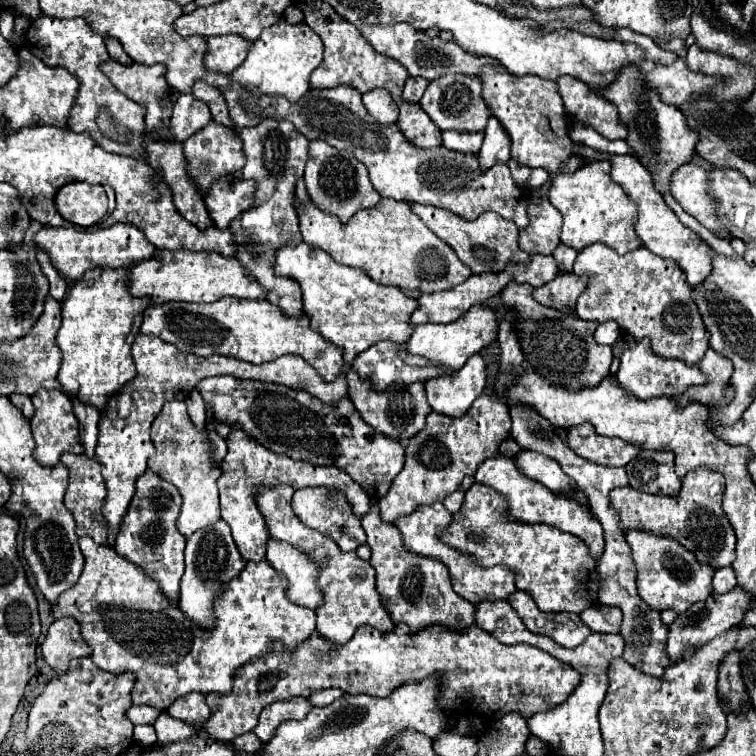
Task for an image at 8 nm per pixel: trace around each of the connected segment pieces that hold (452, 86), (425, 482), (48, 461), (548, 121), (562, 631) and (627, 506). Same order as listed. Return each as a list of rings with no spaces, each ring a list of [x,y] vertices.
[[[450,74],[430,82],[428,90],[420,100],[422,110],[432,118],[440,130],[458,130],[458,132],[482,132],[488,122],[488,106],[480,100],[480,80],[466,74]]]
[[[482,394],[472,402],[470,410],[462,418],[430,412],[426,426],[406,444],[404,468],[380,504],[382,520],[394,522],[398,516],[406,516],[422,504],[444,500],[462,484],[464,476],[474,476],[486,458],[498,454],[498,446],[508,438],[508,434],[510,412],[500,398],[496,400],[496,396]]]
[[[40,390],[32,396],[32,404],[36,408],[34,416],[32,416],[32,434],[36,440],[36,452],[34,458],[44,464],[44,466],[54,466],[60,462],[60,454],[62,452],[74,452],[74,454],[84,454],[84,448],[80,444],[78,438],[78,420],[72,412],[72,402],[68,400],[68,396],[64,396],[64,392],[60,390]]]
[[[484,66],[478,76],[484,84],[482,96],[490,112],[502,122],[512,138],[512,158],[530,168],[544,168],[556,174],[572,156],[574,142],[568,136],[566,112],[556,82],[538,76],[512,76],[504,66]]]
[[[518,590],[516,594],[508,596],[506,602],[510,602],[514,610],[518,610],[520,620],[530,632],[548,636],[564,648],[576,648],[590,636],[590,628],[576,614],[544,614],[538,610],[536,602],[532,600],[532,596],[528,596],[528,592]]]
[[[696,468],[682,478],[682,488],[678,496],[662,496],[662,494],[644,494],[630,486],[616,488],[610,494],[612,506],[620,512],[622,530],[648,530],[662,536],[672,536],[684,548],[694,552],[696,560],[702,564],[710,564],[714,568],[730,566],[734,560],[736,536],[734,528],[722,512],[722,492],[724,492],[724,476],[716,470]]]

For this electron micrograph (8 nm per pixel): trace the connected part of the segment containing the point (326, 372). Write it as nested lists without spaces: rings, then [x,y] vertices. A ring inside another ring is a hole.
[[[222,298],[212,304],[188,304],[188,302],[166,302],[162,306],[150,306],[144,312],[142,334],[158,336],[164,342],[174,344],[178,350],[194,356],[234,356],[252,364],[266,364],[284,354],[296,354],[312,364],[320,372],[322,380],[334,380],[336,372],[346,370],[340,348],[328,344],[320,332],[312,330],[308,316],[288,318],[280,308],[268,300],[240,300]]]

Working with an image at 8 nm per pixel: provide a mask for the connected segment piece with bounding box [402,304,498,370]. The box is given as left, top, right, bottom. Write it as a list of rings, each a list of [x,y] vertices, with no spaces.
[[[476,304],[456,322],[416,326],[408,344],[404,344],[402,348],[408,350],[410,354],[418,354],[418,356],[432,360],[434,364],[442,364],[442,366],[450,366],[454,370],[460,370],[472,354],[482,352],[484,348],[488,348],[496,340],[496,332],[498,332],[498,318],[496,318],[494,310],[490,310],[484,304]]]

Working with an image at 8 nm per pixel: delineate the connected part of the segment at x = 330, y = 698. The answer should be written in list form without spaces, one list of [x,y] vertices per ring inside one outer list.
[[[322,690],[322,692],[316,692],[312,694],[308,700],[314,704],[314,706],[328,706],[332,704],[336,698],[340,698],[344,692],[340,690]]]

